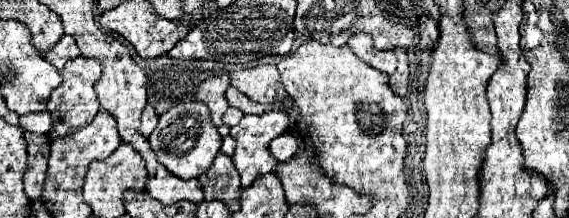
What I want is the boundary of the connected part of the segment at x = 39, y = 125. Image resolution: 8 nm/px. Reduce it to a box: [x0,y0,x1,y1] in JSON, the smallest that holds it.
[19,111,52,134]

